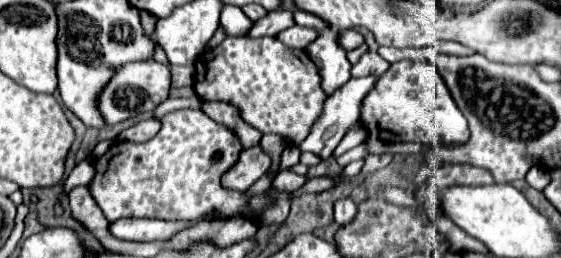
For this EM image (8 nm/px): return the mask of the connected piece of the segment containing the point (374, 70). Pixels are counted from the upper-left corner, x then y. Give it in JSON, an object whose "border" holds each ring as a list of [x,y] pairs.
{"border":[[[366,52],[362,58],[352,66],[352,76],[382,76],[388,70],[388,62],[378,52]]]}

